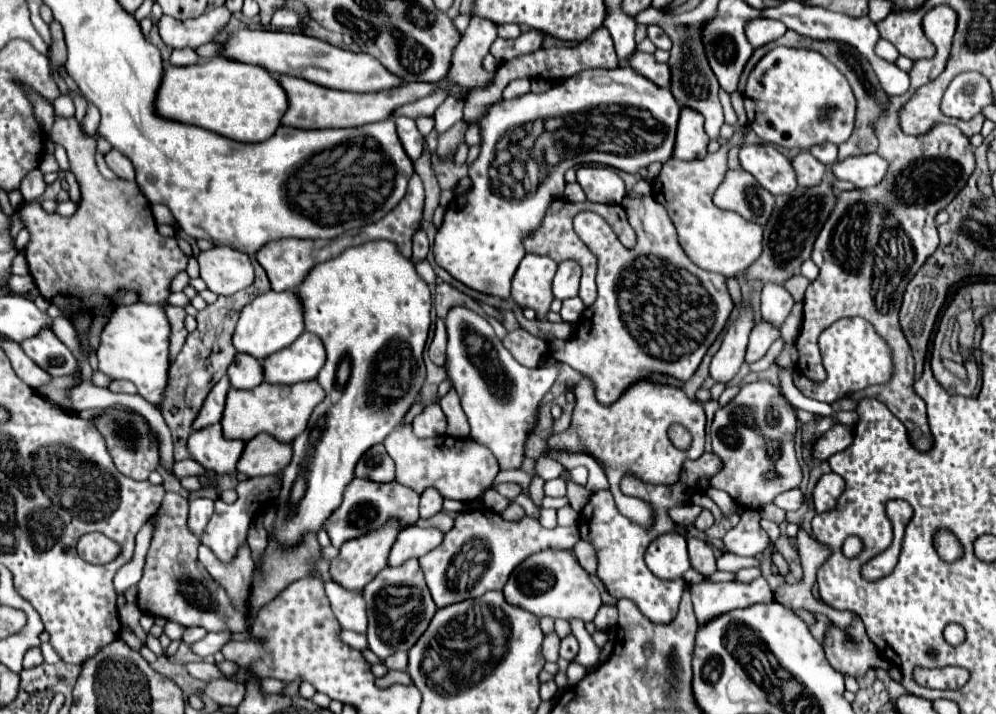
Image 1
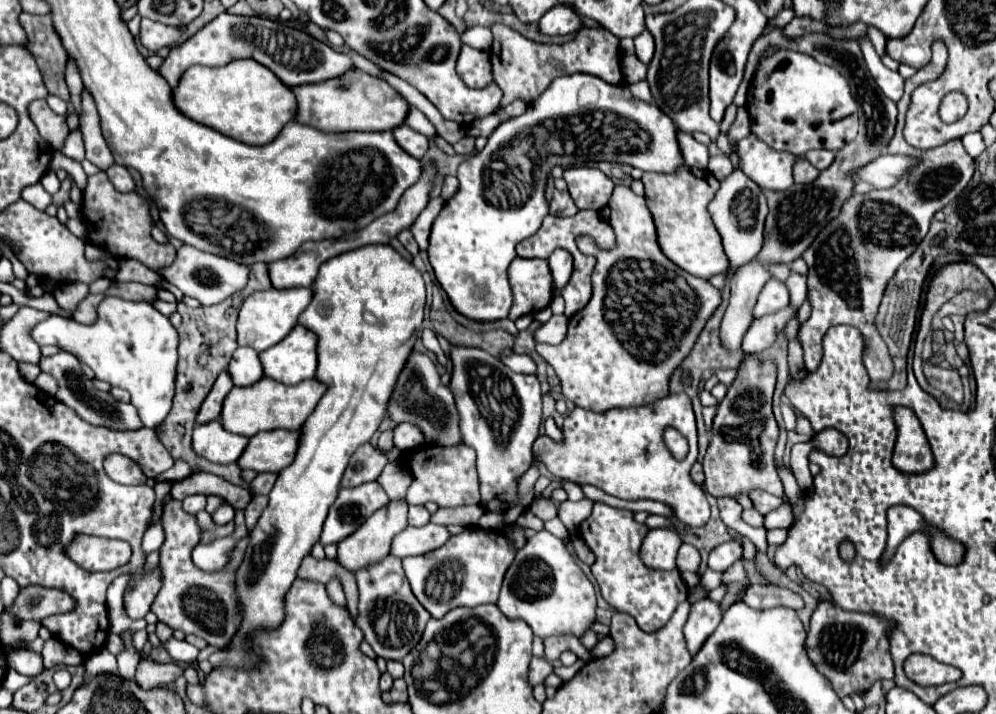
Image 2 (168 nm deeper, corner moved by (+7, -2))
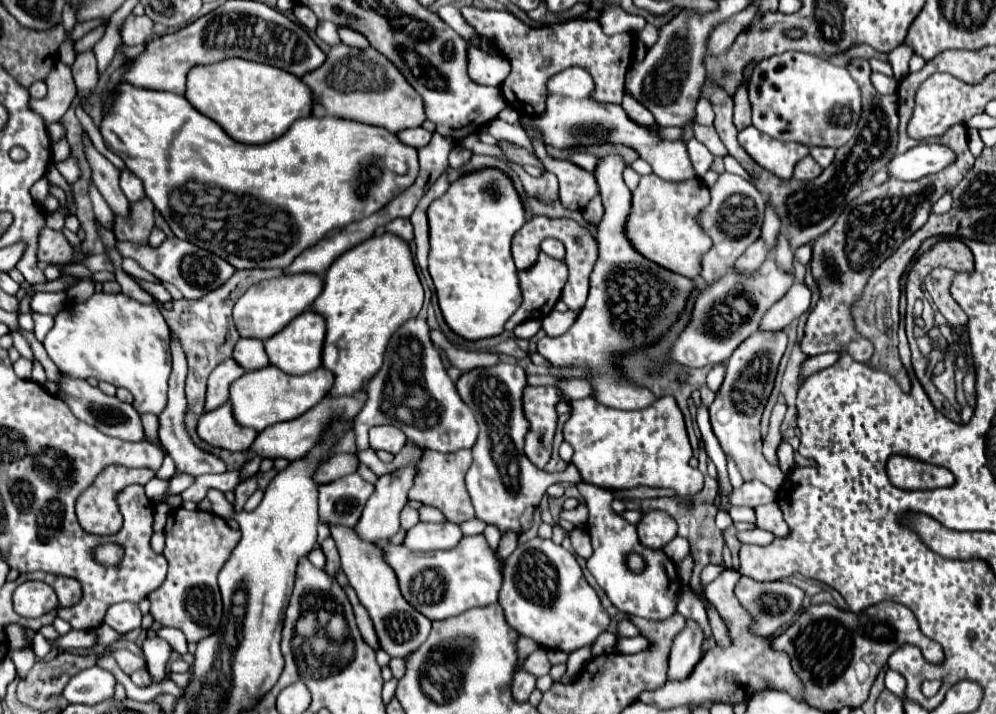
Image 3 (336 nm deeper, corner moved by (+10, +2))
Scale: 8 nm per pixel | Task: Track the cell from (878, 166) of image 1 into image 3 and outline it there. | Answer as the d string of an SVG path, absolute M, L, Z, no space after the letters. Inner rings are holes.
M922 143L902 155L896 155L888 165L888 171L890 171L890 177L914 181L914 179L938 173L954 159L956 159L956 153L952 153L950 147L940 143Z

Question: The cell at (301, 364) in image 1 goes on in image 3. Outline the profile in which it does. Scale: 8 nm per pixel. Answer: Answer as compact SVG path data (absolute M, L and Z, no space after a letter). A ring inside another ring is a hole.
M304 311L300 317L290 321L280 333L264 341L264 347L272 365L276 365L288 375L304 375L322 365L324 337L326 337L326 319L316 311Z

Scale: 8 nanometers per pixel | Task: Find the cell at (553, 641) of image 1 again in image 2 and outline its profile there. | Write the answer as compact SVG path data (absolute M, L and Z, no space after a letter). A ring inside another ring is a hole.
M533 657L529 667L529 683L535 687L543 683L543 679L553 671L553 665L545 657Z

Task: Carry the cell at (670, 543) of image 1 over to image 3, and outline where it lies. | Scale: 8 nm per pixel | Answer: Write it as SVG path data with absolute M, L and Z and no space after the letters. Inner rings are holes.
M648 511L642 515L638 527L640 543L652 549L662 549L676 537L676 521L664 511Z

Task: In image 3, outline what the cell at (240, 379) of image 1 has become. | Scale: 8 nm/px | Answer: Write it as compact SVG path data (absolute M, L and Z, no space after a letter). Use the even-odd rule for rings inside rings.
M240 339L236 343L236 347L234 347L234 359L246 371L262 369L262 367L266 367L270 363L268 357L266 357L266 351L264 351L264 343L262 341L248 341L248 339Z

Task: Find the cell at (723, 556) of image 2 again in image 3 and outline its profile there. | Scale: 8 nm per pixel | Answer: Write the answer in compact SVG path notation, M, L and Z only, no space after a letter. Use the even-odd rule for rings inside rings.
M708 565L708 567L704 567L702 573L700 573L700 583L706 587L706 585L712 583L712 581L722 573L722 571L724 571L722 565Z

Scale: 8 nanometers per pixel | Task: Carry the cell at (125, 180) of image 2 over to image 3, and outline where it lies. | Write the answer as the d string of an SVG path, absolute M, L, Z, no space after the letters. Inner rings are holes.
M122 169L122 175L120 175L120 187L122 187L122 191L124 191L124 195L128 197L130 203L136 203L136 201L140 201L140 199L146 197L142 181L140 181L134 173L130 173L128 169Z

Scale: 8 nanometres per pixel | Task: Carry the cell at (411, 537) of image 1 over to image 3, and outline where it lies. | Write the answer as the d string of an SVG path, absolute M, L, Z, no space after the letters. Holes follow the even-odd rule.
M418 523L414 525L406 539L404 545L412 551L444 551L452 549L460 543L462 531L454 523Z

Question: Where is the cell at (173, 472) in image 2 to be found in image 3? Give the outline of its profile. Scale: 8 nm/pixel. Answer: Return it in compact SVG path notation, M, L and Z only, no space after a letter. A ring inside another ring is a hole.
M146 413L146 415L142 415L140 419L142 419L142 425L144 425L146 435L148 435L150 439L156 439L156 441L158 441L158 417Z

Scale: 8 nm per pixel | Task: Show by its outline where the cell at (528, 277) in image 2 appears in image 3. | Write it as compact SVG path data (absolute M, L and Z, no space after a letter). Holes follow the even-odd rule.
M540 251L536 265L528 271L520 271L518 279L524 301L520 309L508 319L508 331L512 331L518 323L524 323L528 319L542 319L554 309L568 279L568 267L564 261L548 257Z

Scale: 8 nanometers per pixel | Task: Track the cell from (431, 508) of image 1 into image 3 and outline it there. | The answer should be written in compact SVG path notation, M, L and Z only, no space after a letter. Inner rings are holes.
M404 507L402 509L402 513L400 513L400 525L402 525L402 529L410 529L410 527L414 527L418 523L418 511L416 509L412 509L412 507Z

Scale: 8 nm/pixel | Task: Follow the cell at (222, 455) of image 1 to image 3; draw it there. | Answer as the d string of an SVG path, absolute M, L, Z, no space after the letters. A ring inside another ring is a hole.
M224 403L222 407L200 417L198 435L212 447L222 447L228 451L248 451L258 431L240 425L232 415L232 405Z

